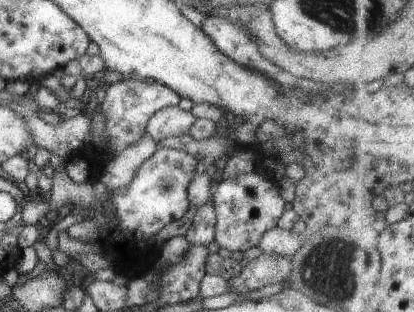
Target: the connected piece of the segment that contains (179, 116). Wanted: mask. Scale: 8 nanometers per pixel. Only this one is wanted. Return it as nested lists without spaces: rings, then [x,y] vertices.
[[[163,106],[147,119],[144,131],[157,142],[165,137],[187,134],[195,119],[189,111],[182,111],[177,106]]]

